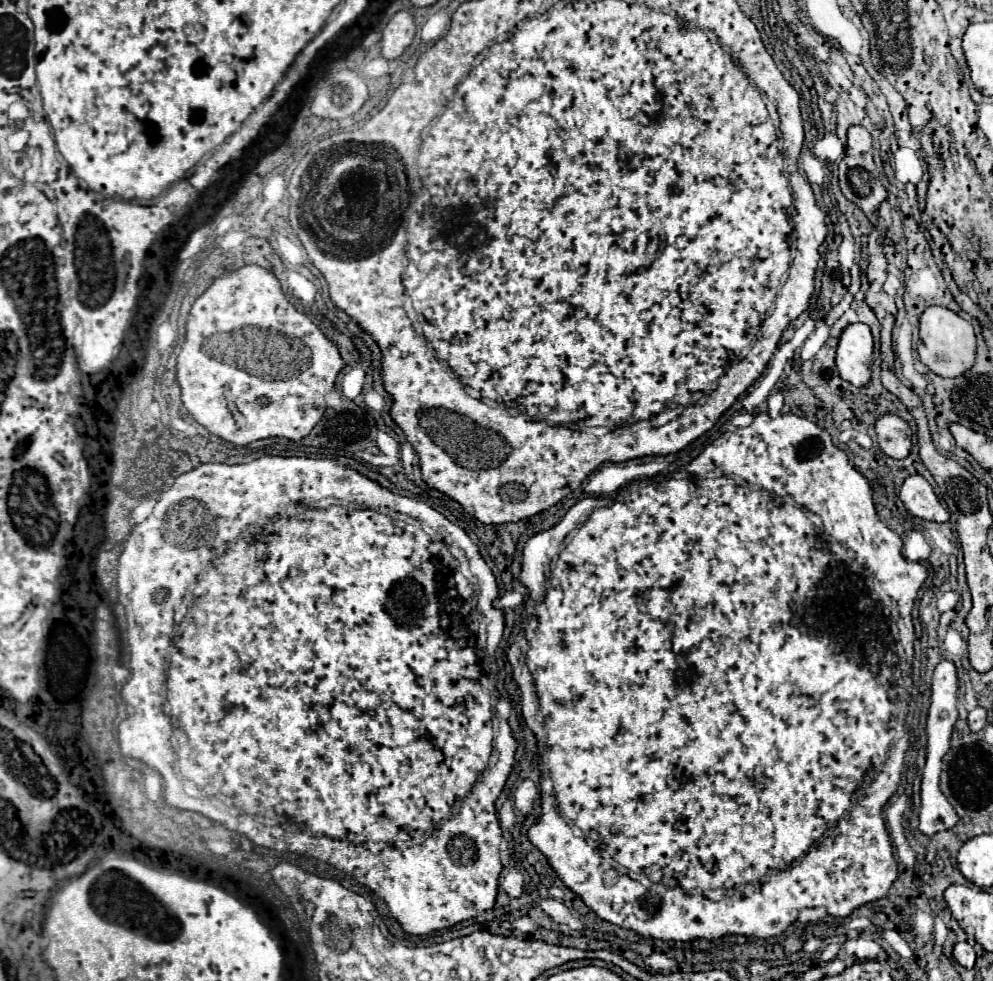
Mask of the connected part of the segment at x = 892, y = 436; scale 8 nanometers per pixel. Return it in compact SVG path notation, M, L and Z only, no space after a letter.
M882 415L876 421L878 447L892 459L904 459L910 453L910 427L898 415Z

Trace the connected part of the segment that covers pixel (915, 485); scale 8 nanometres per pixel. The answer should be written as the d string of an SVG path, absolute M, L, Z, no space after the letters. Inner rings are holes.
M910 475L902 487L900 487L900 501L908 509L910 515L924 519L924 521L936 521L936 523L948 523L950 515L940 505L932 485L922 475Z

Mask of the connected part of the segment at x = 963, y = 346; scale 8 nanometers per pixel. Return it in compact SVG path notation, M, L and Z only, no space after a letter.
M926 307L920 315L920 339L916 343L918 359L932 369L940 377L958 377L972 367L974 353L976 353L976 337L974 329L968 321L946 307Z

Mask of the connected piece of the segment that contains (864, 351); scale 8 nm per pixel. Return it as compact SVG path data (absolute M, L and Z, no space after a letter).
M850 323L842 329L836 349L836 367L844 381L864 385L872 371L872 333L864 323Z

